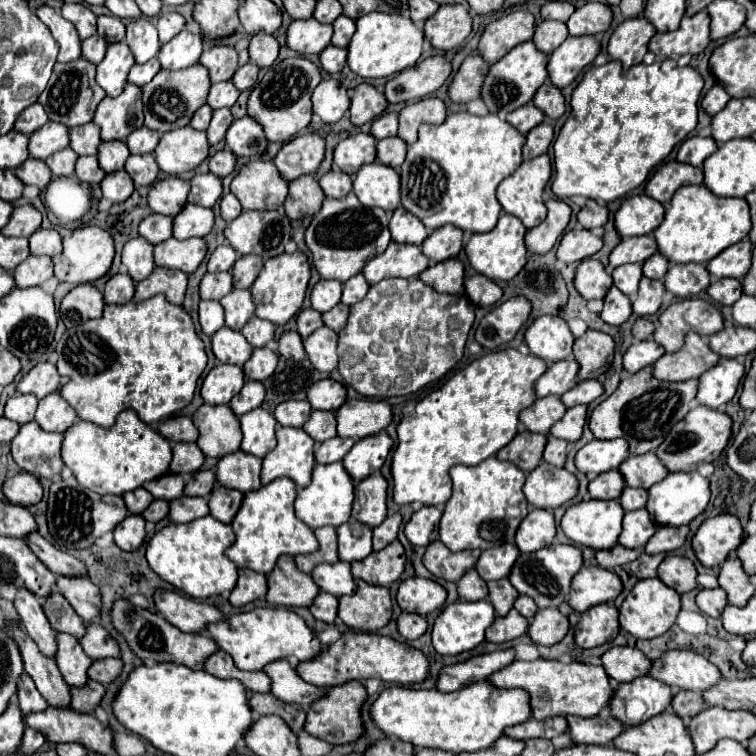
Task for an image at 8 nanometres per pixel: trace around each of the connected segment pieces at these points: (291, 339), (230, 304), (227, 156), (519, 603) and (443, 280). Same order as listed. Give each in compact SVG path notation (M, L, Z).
M284 332L278 340L278 352L284 356L284 358L290 358L290 360L304 360L306 358L306 352L304 352L304 346L302 346L302 338L298 332Z
M230 290L220 300L220 304L226 314L226 326L232 330L242 330L242 326L254 316L254 302L250 290Z
M222 150L222 152L216 152L208 166L210 166L210 172L216 174L218 178L224 178L228 176L232 170L234 170L234 164L236 164L236 156L230 152L230 150Z
M518 596L514 608L516 608L516 610L518 610L526 620L530 620L530 618L536 614L536 610L538 610L536 604L534 604L534 600L528 598L528 596Z
M448 258L444 262L432 264L418 278L438 292L446 294L464 292L464 266L458 258Z

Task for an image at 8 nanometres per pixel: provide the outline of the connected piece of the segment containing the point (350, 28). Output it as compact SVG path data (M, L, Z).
M340 16L338 20L334 20L334 36L332 36L332 44L340 46L340 48L348 48L348 42L352 38L352 34L356 32L356 24L354 20L350 20L348 16Z

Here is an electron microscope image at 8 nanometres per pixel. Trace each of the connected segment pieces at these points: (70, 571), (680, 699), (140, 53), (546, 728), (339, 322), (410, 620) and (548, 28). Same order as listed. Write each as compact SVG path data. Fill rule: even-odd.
M32 532L32 534L26 538L26 542L28 542L30 550L32 550L56 576L72 576L72 578L76 578L76 576L88 576L86 566L84 566L80 560L76 560L74 556L70 556L70 554L66 554L66 552L54 548L48 540L44 540L44 538L40 536L40 532Z
M680 690L680 692L676 692L676 696L672 700L672 712L678 714L682 720L690 720L704 708L706 708L706 704L704 704L704 698L700 692Z
M146 18L132 20L126 26L126 44L130 46L130 50L132 50L134 58L136 58L136 64L148 62L160 50L156 26Z
M530 718L524 724L516 724L512 728L506 730L506 736L514 738L514 740L530 740L530 738L556 738L560 734L568 732L568 722L566 718L548 718L548 720L534 720Z
M338 304L338 306L334 306L332 310L328 310L328 312L324 312L324 314L322 314L324 326L332 328L334 332L340 332L340 330L346 326L348 312L350 312L350 308L348 308L348 306L344 306L344 304Z
M402 612L398 616L398 632L406 640L420 638L426 632L426 628L428 628L428 624L426 624L426 620L420 614L406 614L406 612Z
M542 20L538 26L536 26L536 32L534 32L534 44L540 52L544 54L550 54L554 48L558 48L564 38L568 38L568 28L564 22L548 22L548 20Z

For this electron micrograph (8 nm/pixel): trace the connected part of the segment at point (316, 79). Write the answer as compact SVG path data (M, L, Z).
M300 56L286 58L278 62L274 68L268 68L268 72L252 88L248 96L248 116L254 118L264 128L264 134L270 142L284 144L310 124L312 118L310 96L312 90L320 84L320 80L322 80L320 70L310 60Z

